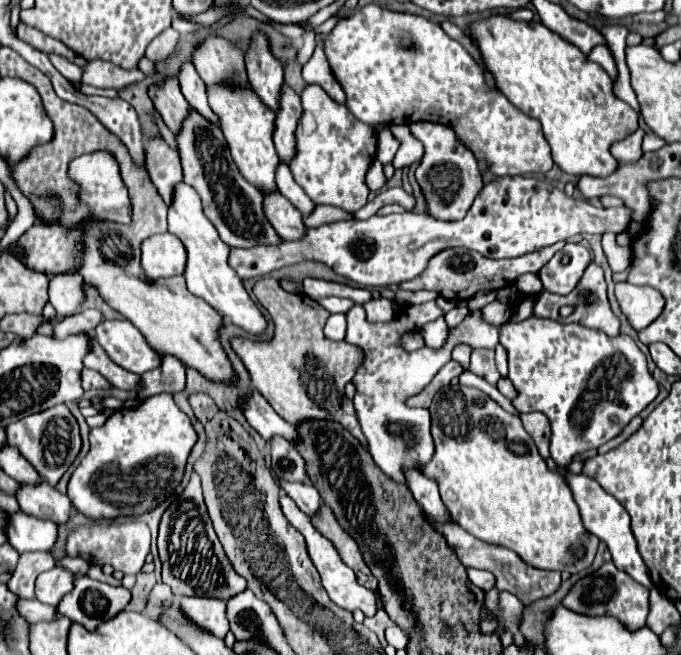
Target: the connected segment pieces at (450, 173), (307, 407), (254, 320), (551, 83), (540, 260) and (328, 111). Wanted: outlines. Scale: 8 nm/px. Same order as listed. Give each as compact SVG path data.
M413 122L409 124L409 130L425 146L425 154L415 170L415 178L427 200L429 216L435 220L461 220L483 186L475 156L467 148L461 148L455 140L455 132L443 124Z
M259 278L253 286L253 294L275 324L271 340L259 342L231 338L231 348L249 370L253 386L263 394L273 410L293 426L309 418L335 420L367 448L353 402L345 396L345 386L355 376L355 370L363 360L363 352L347 342L333 342L325 338L323 326L331 312L321 308L309 296L285 292L273 278Z
M185 182L173 188L173 200L169 206L169 232L175 234L187 250L187 268L185 268L187 288L193 294L201 296L207 304L211 304L221 316L229 318L233 324L241 326L251 334L261 334L267 322L261 310L249 298L237 272L233 272L233 268L229 266L227 262L229 246L217 236L217 228L213 228L213 222L203 214L203 204L199 194Z
M491 14L487 18L471 22L467 36L479 50L483 66L493 74L493 82L497 90L505 98L509 98L511 104L515 104L519 110L541 122L545 140L551 146L553 160L563 172L575 176L589 174L589 176L605 178L613 170L617 170L619 164L609 154L609 146L629 136L629 132L635 132L639 116L629 104L621 102L613 94L613 80L599 64L589 62L587 56L577 46L569 44L565 38L551 32L541 22L513 20L507 14Z
M559 241L547 248L541 248L537 252L531 252L529 256L519 256L517 260L491 260L491 258L485 258L467 248L447 248L445 252L439 252L437 256L433 256L433 260L429 260L429 264L427 264L425 272L421 272L421 276L407 280L405 284L399 284L399 288L403 288L403 290L433 290L441 298L455 300L455 302L469 300L477 292L505 288L507 284L513 284L521 274L539 272L549 262L549 256L553 256L559 248L563 248L565 243L565 241Z
M307 84L301 92L303 114L295 132L295 156L289 164L295 182L305 188L315 204L329 204L345 212L365 206L369 188L365 174L375 160L377 136L369 124L361 124L347 106L337 104L321 86Z

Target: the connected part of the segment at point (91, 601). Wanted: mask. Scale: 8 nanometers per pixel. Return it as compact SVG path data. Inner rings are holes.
M77 576L73 580L73 590L61 598L57 610L71 622L93 630L119 614L129 600L131 594L127 588L115 588L89 576Z

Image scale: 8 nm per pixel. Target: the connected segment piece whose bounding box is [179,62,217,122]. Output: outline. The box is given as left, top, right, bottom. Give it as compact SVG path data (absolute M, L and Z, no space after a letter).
M183 62L179 70L179 82L181 82L181 92L185 94L187 102L191 108L195 108L199 114L203 114L207 120L217 122L217 114L209 108L207 104L207 92L205 92L205 82L197 76L197 70L191 62Z

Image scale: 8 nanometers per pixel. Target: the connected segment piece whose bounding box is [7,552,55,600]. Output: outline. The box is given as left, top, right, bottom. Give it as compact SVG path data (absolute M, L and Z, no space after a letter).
M25 552L19 556L19 564L13 570L7 588L13 590L19 598L35 598L35 580L41 572L51 570L55 560L47 552Z

